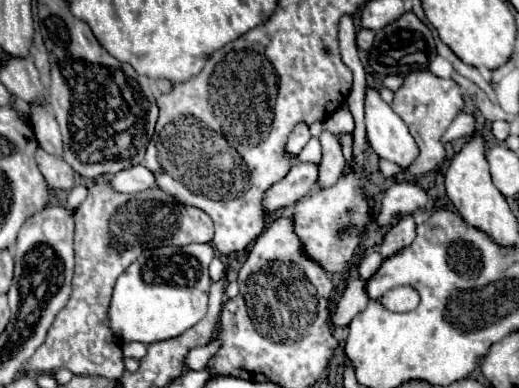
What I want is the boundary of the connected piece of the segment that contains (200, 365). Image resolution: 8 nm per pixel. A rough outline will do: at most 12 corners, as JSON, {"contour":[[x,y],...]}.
{"contour":[[215,337],[203,347],[191,349],[185,365],[195,371],[205,369],[219,351],[221,339]]}

